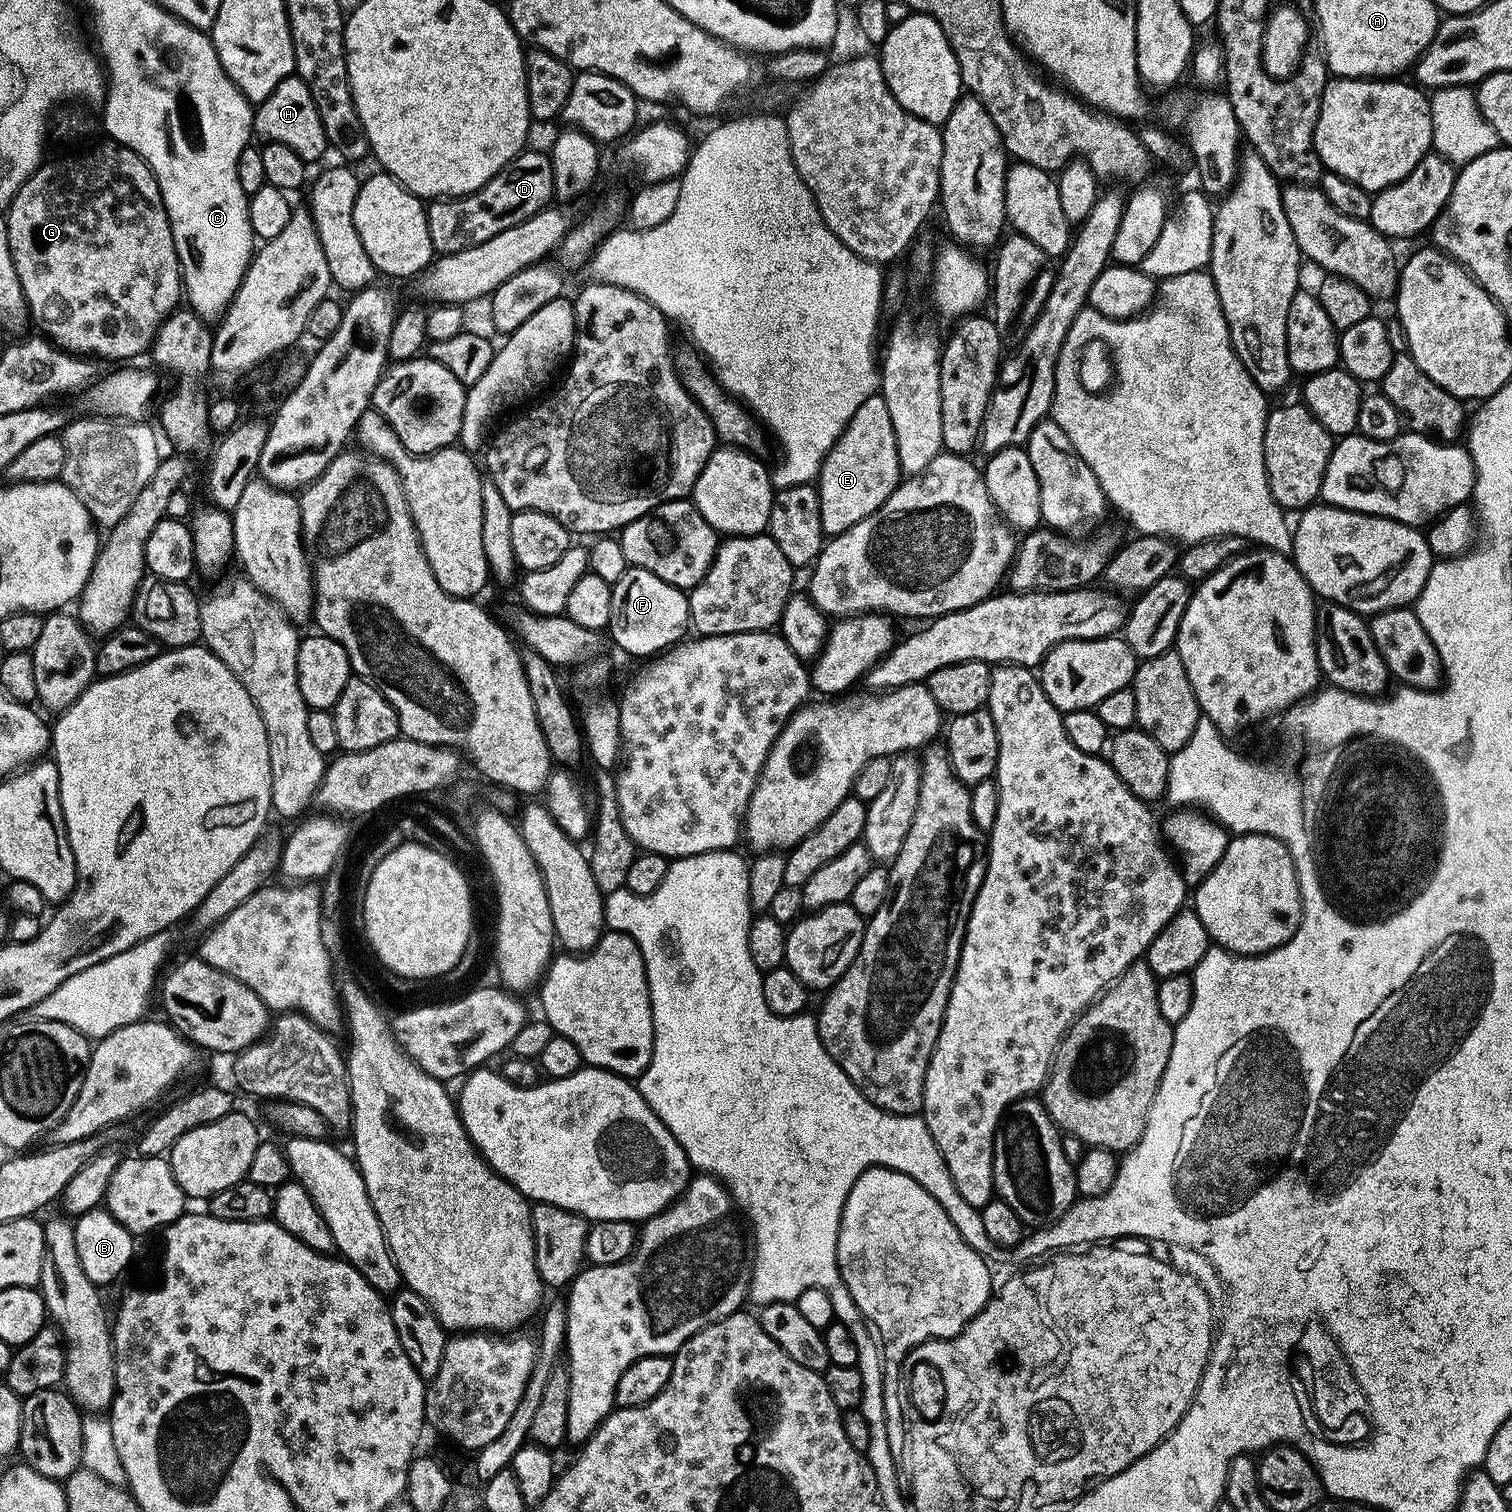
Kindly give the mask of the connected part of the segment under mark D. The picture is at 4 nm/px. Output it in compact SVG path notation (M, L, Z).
M522 151L478 191L465 196L436 198L427 205L426 226L430 230L433 253L444 257L479 246L549 207L553 196L553 166L549 153Z

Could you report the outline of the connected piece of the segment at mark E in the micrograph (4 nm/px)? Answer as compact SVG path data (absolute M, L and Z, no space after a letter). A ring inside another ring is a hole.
M877 394L866 398L854 418L844 428L844 433L834 442L820 467L818 491L822 508L822 530L831 538L850 530L862 518L874 514L886 498L901 483L898 442L894 438L894 422L890 422L890 409L884 397Z

